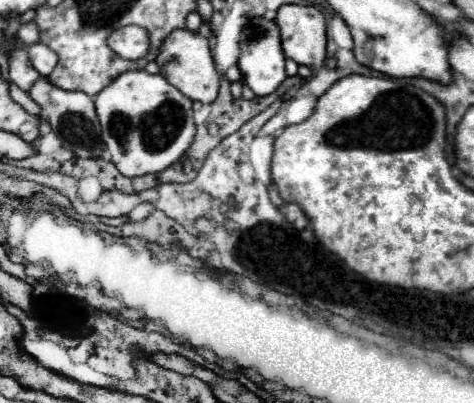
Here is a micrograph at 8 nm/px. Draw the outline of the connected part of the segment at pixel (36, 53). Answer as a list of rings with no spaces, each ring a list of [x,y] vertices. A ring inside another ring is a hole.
[[[33,43],[33,45],[29,45],[29,47],[27,47],[27,53],[29,53],[31,65],[33,65],[43,77],[47,77],[47,75],[53,71],[53,67],[57,65],[57,55],[55,55],[47,45],[43,45],[43,43]]]

